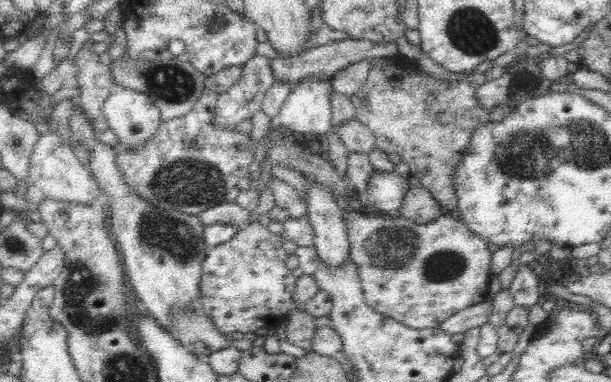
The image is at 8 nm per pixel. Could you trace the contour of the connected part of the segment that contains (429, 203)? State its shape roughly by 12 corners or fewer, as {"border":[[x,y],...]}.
{"border":[[422,185],[406,193],[398,217],[428,224],[438,201]]}

